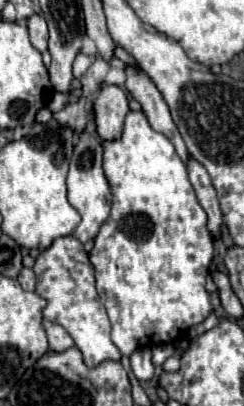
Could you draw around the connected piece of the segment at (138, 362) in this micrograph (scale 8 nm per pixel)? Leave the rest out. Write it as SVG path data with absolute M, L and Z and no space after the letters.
M141 346L141 348L137 348L131 354L131 368L133 368L133 374L137 376L139 382L145 382L145 380L151 380L153 378L151 350L147 346Z

